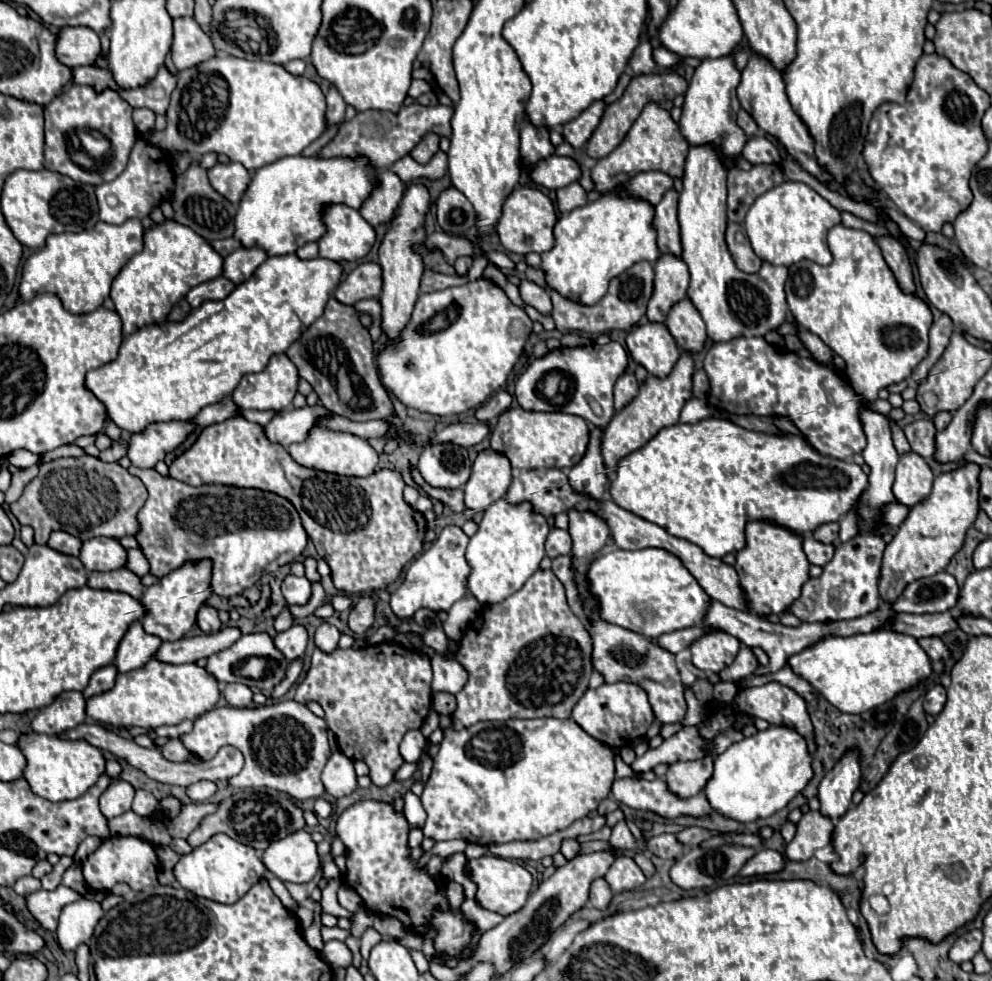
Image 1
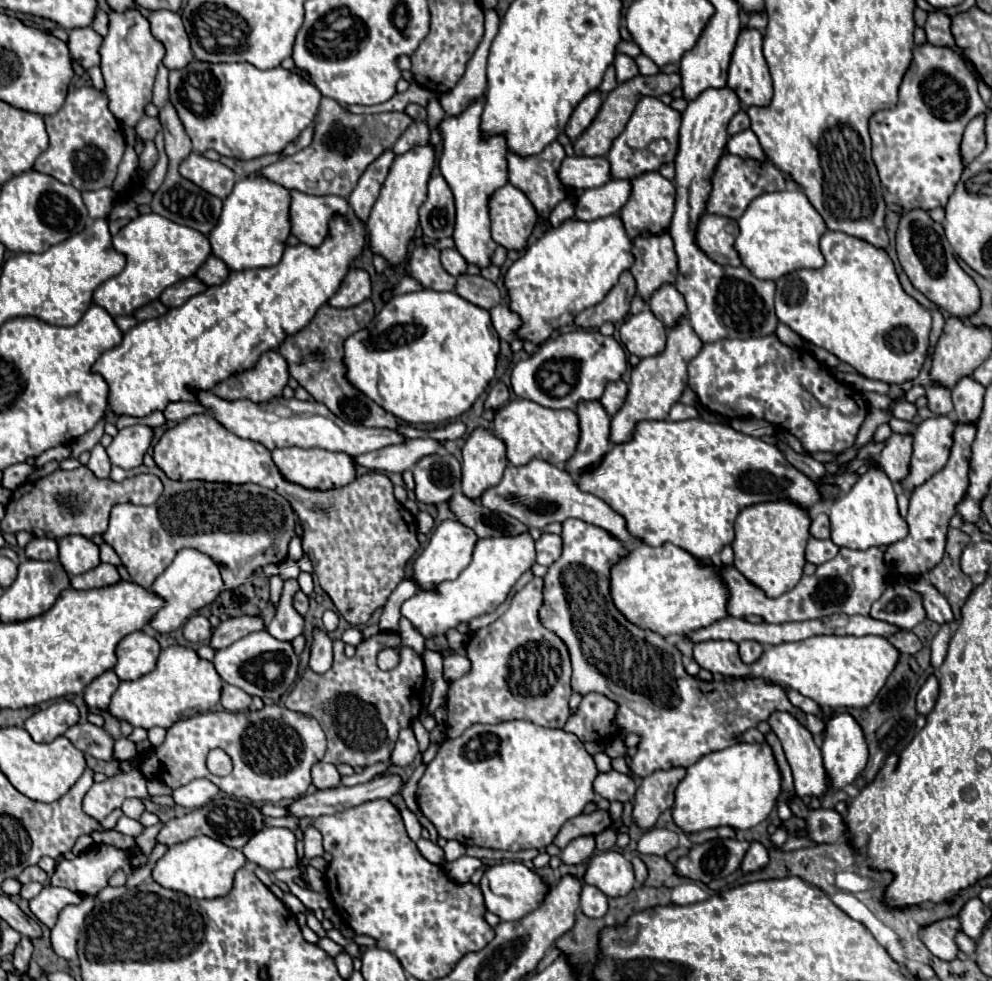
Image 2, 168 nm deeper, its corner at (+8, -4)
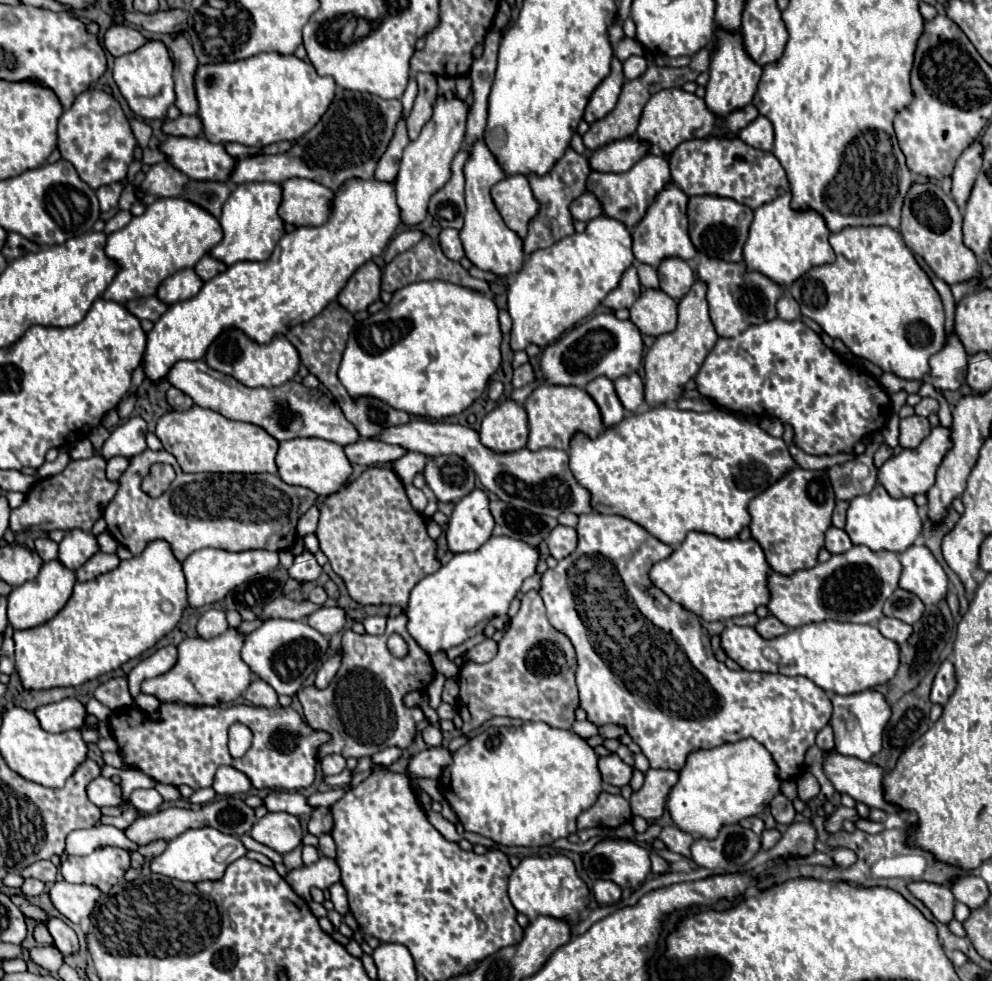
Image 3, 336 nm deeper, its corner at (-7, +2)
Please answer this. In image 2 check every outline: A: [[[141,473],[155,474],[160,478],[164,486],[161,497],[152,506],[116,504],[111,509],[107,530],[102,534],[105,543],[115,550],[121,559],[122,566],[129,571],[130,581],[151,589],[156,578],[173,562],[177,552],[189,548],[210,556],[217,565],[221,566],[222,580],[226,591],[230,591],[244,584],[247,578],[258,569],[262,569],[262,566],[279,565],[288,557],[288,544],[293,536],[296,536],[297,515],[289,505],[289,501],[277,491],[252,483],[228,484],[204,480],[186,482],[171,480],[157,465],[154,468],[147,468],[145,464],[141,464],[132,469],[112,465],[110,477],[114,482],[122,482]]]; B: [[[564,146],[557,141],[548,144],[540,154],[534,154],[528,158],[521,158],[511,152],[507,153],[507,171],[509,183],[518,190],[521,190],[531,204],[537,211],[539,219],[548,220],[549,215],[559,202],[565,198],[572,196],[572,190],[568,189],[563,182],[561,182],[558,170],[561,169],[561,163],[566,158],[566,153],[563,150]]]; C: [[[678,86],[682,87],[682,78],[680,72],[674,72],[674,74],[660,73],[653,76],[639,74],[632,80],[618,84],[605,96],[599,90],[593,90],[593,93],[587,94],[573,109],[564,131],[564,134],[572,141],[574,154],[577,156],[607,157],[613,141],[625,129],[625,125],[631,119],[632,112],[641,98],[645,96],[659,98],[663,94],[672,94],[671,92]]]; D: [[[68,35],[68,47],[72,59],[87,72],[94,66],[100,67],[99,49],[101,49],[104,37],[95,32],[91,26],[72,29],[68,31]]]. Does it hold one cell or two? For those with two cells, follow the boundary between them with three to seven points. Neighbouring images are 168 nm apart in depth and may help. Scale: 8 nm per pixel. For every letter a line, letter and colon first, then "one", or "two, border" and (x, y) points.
A: one
B: one
C: two, border (603, 96), (603, 101), (596, 116), (572, 141)
D: one

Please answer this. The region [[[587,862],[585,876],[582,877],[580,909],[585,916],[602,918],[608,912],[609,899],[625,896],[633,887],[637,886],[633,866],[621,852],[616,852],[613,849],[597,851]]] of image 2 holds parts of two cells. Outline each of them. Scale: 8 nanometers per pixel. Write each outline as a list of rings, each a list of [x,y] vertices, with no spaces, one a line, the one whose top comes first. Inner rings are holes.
[[[597,851],[587,862],[582,883],[597,887],[609,899],[625,896],[637,886],[631,861],[621,852]]]
[[[582,883],[580,892],[580,909],[585,916],[602,918],[608,912],[609,897],[597,887]]]

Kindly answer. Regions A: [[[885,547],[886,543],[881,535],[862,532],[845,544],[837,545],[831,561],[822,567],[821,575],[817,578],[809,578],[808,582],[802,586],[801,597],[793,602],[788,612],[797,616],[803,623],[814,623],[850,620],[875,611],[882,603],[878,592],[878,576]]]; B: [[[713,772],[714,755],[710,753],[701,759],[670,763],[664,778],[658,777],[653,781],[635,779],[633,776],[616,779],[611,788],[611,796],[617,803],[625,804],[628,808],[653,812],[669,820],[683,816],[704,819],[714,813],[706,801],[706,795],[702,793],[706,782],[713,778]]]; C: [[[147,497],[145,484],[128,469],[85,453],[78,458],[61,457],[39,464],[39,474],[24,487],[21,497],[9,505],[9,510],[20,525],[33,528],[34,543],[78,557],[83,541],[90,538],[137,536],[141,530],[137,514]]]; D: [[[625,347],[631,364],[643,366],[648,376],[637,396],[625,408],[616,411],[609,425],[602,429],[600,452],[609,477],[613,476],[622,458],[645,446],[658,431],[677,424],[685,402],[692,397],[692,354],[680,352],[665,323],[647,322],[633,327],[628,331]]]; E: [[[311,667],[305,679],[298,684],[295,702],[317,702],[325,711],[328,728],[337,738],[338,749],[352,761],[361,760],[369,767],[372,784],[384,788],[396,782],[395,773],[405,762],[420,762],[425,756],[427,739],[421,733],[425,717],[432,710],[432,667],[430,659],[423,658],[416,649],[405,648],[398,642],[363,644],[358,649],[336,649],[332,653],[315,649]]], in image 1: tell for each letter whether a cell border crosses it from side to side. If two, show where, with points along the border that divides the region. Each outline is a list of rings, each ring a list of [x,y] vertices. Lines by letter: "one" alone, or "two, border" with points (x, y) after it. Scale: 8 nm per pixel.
A: one
B: two, border (664, 778), (665, 784), (679, 797), (688, 797), (699, 792), (701, 793)
C: two, border (82, 541), (75, 535), (59, 529), (54, 530), (50, 534), (46, 545)
D: two, border (682, 352), (672, 370), (665, 377), (659, 378), (654, 375), (648, 375)
E: two, border (420, 729), (411, 729), (401, 738), (399, 753), (405, 761)

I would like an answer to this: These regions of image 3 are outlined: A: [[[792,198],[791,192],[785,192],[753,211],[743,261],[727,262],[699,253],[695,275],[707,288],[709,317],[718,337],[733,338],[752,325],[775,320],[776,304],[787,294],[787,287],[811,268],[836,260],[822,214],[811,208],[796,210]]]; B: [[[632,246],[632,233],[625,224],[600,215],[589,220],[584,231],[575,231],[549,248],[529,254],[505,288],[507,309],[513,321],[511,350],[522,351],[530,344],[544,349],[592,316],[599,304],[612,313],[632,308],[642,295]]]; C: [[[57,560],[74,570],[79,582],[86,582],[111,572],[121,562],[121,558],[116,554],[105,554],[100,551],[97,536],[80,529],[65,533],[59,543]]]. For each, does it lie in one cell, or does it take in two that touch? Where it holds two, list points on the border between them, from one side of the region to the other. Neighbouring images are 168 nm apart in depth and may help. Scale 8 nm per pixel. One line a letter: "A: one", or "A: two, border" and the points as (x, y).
A: two, border (743, 260), (747, 267), (760, 271), (786, 287)
B: two, border (634, 265), (621, 276), (617, 286), (601, 303)
C: two, border (100, 551), (87, 561), (75, 571)

